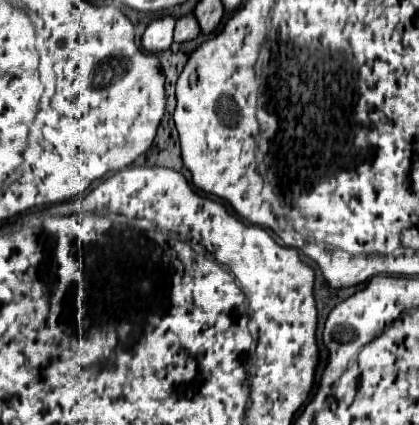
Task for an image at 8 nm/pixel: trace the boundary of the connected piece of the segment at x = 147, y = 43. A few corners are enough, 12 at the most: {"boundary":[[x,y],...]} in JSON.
{"boundary":[[174,18],[150,22],[142,46],[150,54],[172,44]]}

